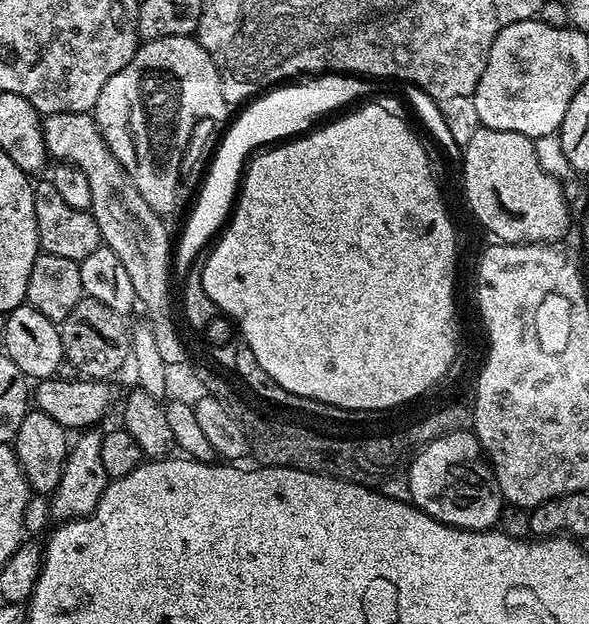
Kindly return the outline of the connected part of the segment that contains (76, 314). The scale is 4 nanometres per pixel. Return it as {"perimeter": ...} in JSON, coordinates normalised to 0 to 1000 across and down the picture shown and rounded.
{"perimeter":[[[160,476],[138,478],[121,505],[100,519],[109,579],[126,587],[129,598],[144,609],[185,609],[205,591],[214,591],[222,574],[222,535],[214,511],[194,495],[173,487]]]}

